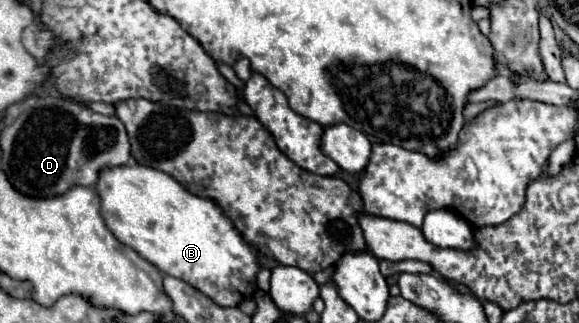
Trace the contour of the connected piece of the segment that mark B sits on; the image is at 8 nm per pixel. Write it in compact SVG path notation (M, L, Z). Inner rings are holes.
M138 163L102 169L96 191L102 201L100 215L114 237L162 273L190 283L220 307L236 307L252 295L256 251L244 243L232 221L210 199L188 193L168 173Z

